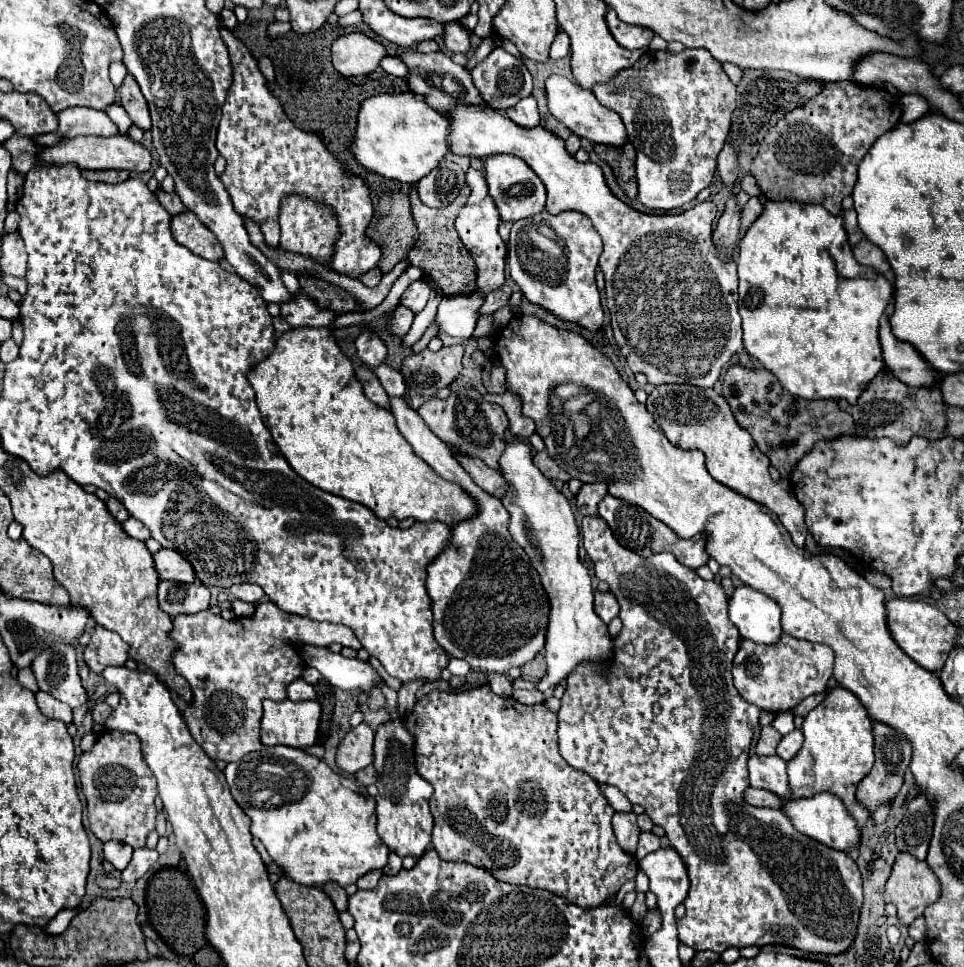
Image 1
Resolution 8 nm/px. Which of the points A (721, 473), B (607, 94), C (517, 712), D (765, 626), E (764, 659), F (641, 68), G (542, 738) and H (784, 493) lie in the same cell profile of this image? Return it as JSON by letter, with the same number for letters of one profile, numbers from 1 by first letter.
{"A":1,"B":2,"C":3,"D":4,"E":5,"F":2,"G":3,"H":1}

